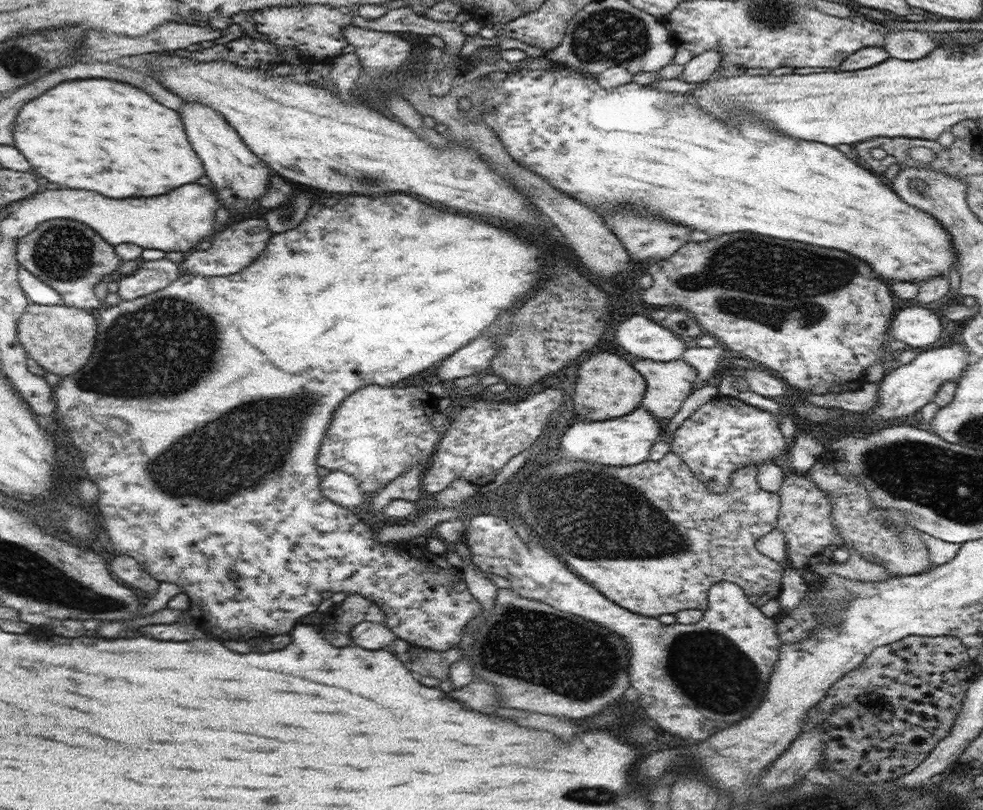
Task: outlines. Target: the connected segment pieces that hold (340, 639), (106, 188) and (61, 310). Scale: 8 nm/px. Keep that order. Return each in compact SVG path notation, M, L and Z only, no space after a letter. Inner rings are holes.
M349 594L340 606L334 608L332 620L336 622L336 632L344 634L324 634L330 644L344 648L344 638L350 638L351 630L361 622L384 624L385 612L368 599L361 594Z
M88 78L88 80L70 80L70 82L60 82L58 86L50 88L48 92L44 92L42 96L34 98L32 102L28 102L22 110L19 110L15 118L15 128L13 131L14 146L26 157L26 160L32 164L32 168L48 178L50 182L56 182L60 186L68 186L68 188L78 188L78 190L94 190L100 192L104 196L110 198L128 198L128 196L158 196L158 194L168 194L170 190L182 186L182 184L190 184L196 182L196 178L200 178L204 174L204 166L200 162L200 158L196 156L196 152L192 150L186 134L184 134L184 124L178 112L162 106L160 102L156 102L150 94L146 94L144 90L130 86L126 82L116 82L116 80L106 80L106 78Z
M32 303L18 319L18 341L27 354L48 372L58 376L70 376L80 370L94 352L96 344L96 318L86 310L72 308L66 304Z

